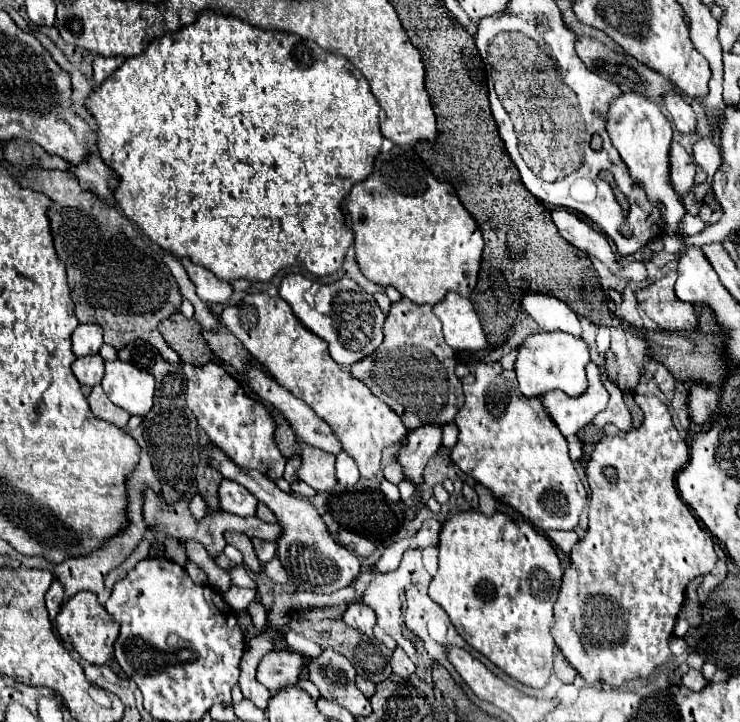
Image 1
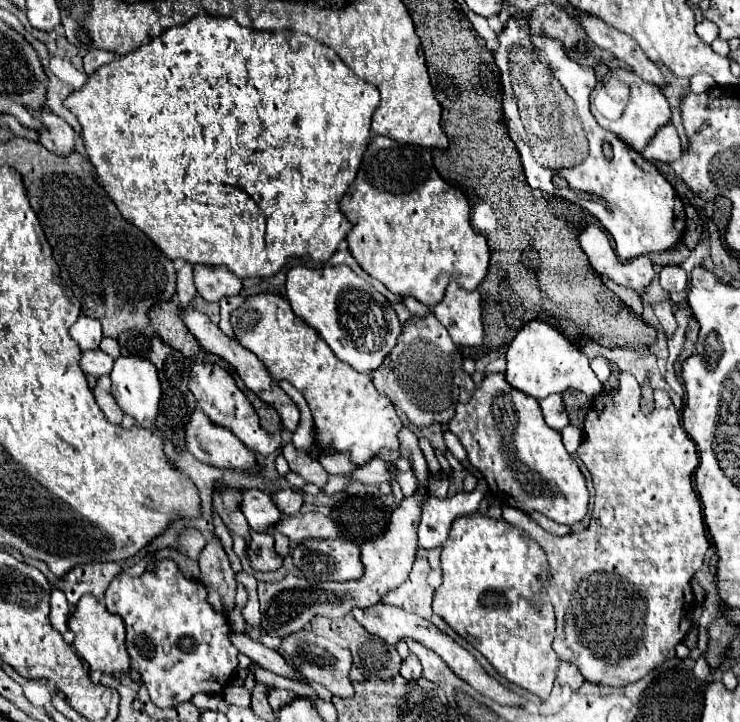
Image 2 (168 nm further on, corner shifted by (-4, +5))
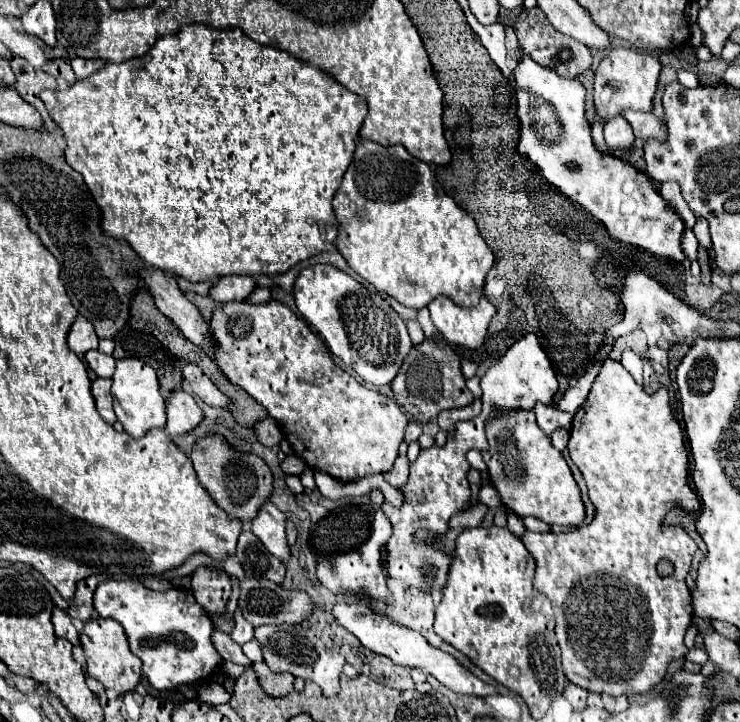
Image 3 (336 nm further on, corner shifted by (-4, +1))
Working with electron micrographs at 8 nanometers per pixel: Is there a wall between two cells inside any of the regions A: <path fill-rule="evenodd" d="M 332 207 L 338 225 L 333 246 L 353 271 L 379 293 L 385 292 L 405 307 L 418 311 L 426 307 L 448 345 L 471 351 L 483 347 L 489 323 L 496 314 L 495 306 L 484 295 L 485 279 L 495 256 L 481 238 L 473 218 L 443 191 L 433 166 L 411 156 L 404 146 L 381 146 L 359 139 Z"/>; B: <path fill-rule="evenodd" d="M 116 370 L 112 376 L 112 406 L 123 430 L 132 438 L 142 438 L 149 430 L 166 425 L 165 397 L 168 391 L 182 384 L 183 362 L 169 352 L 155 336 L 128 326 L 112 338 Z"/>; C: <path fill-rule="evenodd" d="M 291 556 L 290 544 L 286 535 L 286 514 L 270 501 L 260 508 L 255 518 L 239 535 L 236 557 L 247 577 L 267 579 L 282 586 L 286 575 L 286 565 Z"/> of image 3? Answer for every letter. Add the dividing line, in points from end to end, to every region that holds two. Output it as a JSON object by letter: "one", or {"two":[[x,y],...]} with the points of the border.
{"A":{"two":[[483,294],[474,305],[469,307],[458,305],[446,295],[438,295],[425,306]]},"B":{"two":[[116,359],[130,356],[138,357],[148,363],[156,374],[159,390],[163,394]]},"C":{"two":[[248,527],[271,553],[286,564]]}}

